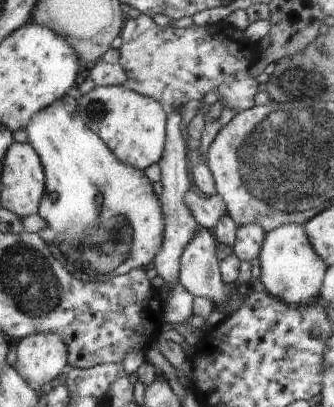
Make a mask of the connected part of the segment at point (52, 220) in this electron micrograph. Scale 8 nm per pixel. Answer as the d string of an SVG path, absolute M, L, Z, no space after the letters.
M79 87L70 89L64 98L59 98L53 105L42 109L40 113L36 113L25 128L29 143L34 150L40 155L41 162L45 171L45 194L42 197L38 214L47 222L49 230L53 237L46 242L50 242L50 246L54 246L54 258L59 258L74 275L74 278L82 279L84 282L98 282L118 275L128 274L132 269L139 269L146 266L155 259L156 254L160 252L163 239L163 214L161 211L161 202L156 193L150 179L144 174L144 171L136 167L120 162L112 151L106 146L106 143L82 120L80 116L80 107L78 99L82 96Z

